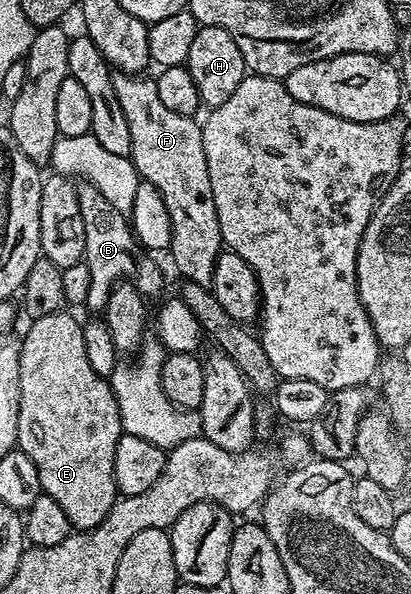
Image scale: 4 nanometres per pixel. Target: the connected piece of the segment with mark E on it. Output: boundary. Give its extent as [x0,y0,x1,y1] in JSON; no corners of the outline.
[16,312,124,530]

